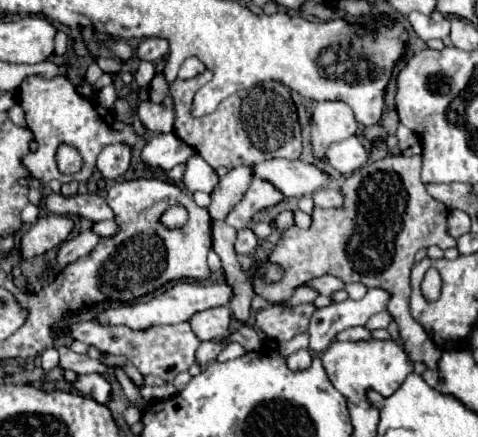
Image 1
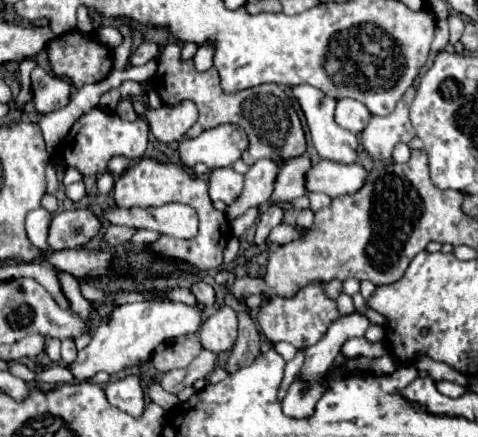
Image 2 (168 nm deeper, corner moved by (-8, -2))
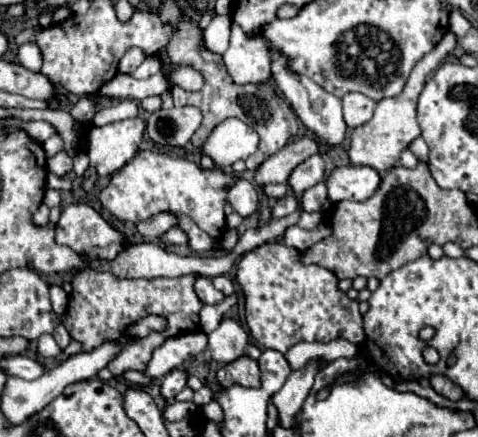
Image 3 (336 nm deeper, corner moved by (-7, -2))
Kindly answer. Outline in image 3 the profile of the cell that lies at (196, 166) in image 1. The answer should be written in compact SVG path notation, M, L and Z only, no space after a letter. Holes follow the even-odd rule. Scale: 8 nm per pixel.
M237 178L237 182L231 186L227 200L229 200L229 204L233 206L233 210L235 210L239 216L243 216L243 218L251 216L251 214L259 208L257 188L255 188L251 182L243 180L243 178Z

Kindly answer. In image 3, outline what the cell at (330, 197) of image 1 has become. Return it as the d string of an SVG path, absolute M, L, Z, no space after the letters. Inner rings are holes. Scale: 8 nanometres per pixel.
M317 182L315 186L311 186L309 190L303 192L301 208L305 212L319 212L325 200L327 200L327 186L325 186L325 182Z

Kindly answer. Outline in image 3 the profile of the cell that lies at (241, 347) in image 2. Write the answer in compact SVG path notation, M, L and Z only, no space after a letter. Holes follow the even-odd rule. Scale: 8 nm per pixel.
M243 356L243 358L237 358L235 362L223 366L217 372L217 380L223 388L229 388L233 384L239 384L245 388L255 388L255 386L259 386L259 366L249 356Z

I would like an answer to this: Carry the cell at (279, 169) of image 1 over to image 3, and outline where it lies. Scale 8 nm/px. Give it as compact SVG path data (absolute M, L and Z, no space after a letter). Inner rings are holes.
M339 166L325 178L325 182L329 198L333 202L341 200L363 202L377 192L381 176L377 170L369 166Z

